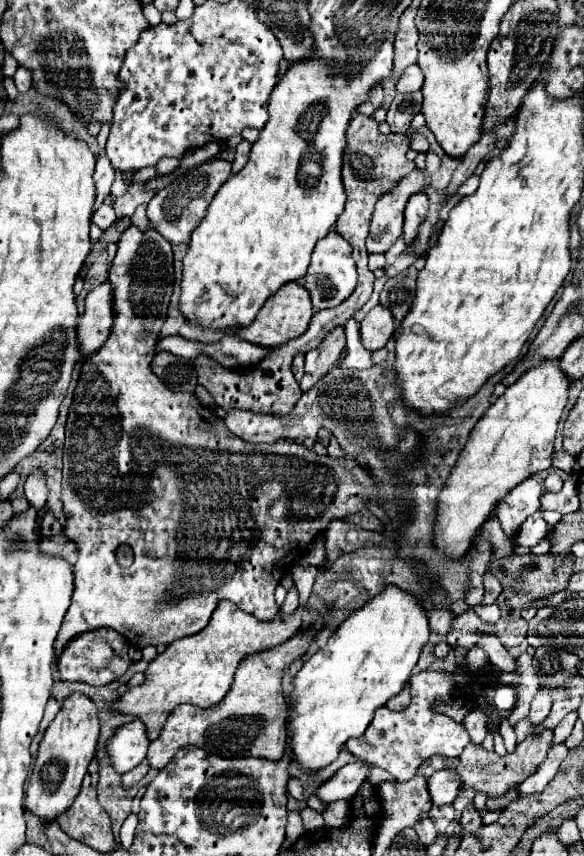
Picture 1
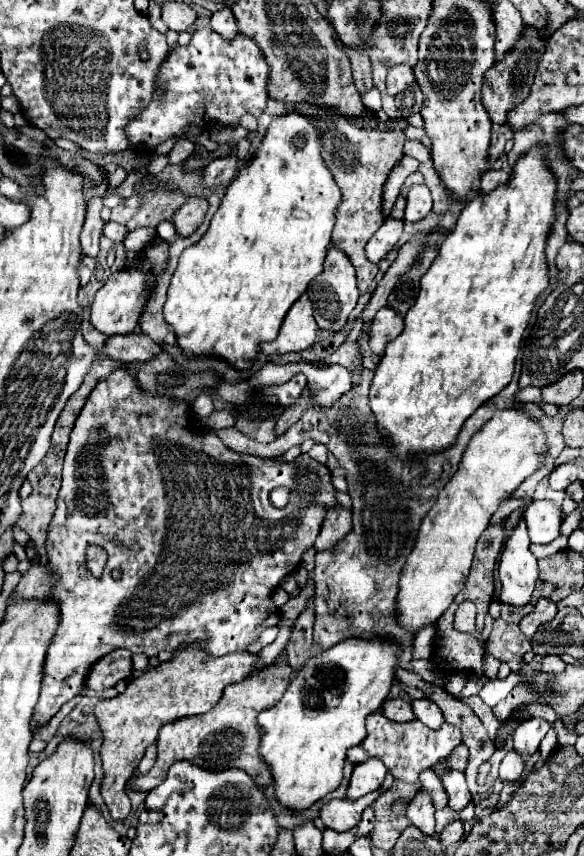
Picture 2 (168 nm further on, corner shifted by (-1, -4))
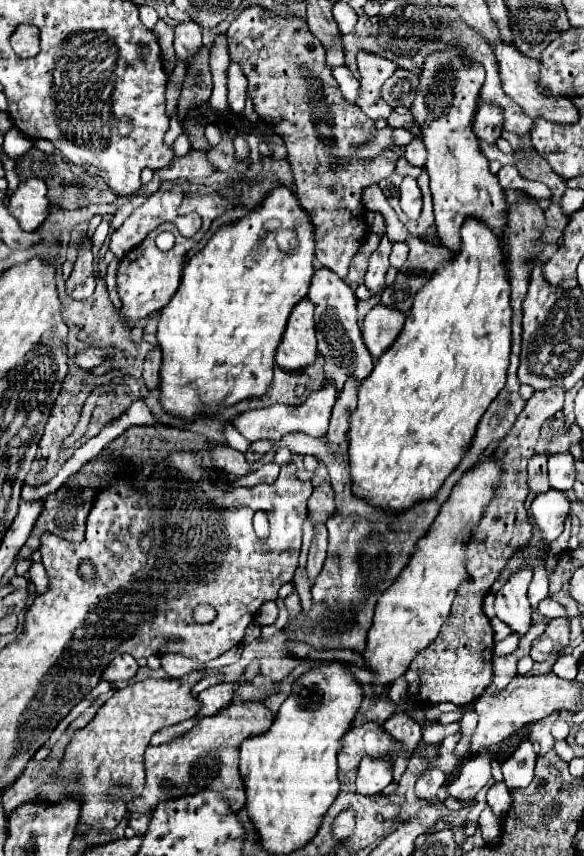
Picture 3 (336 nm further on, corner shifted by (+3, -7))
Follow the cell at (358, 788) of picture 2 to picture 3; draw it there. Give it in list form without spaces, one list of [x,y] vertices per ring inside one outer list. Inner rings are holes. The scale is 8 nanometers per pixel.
[[[364,757],[358,767],[356,791],[362,795],[376,795],[392,781],[392,763],[384,759]]]

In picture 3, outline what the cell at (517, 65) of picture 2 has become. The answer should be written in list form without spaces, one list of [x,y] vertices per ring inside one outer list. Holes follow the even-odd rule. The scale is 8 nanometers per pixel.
[[[484,103],[484,107],[478,105],[478,113],[474,119],[474,133],[478,135],[478,139],[496,143],[500,139],[502,129],[504,129],[504,115],[500,115],[496,107],[488,107],[488,103]]]

